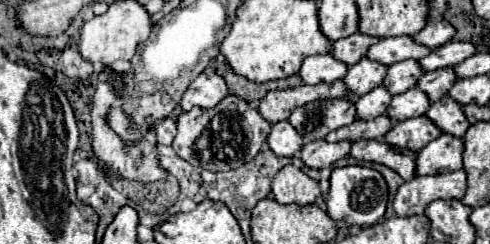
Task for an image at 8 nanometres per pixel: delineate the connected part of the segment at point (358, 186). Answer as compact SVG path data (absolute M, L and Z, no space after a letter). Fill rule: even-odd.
M362 165L332 169L326 205L328 205L328 215L334 221L346 221L346 225L360 225L360 227L374 225L378 219L382 219L386 203L388 203L388 185L382 173L378 173L376 169Z

